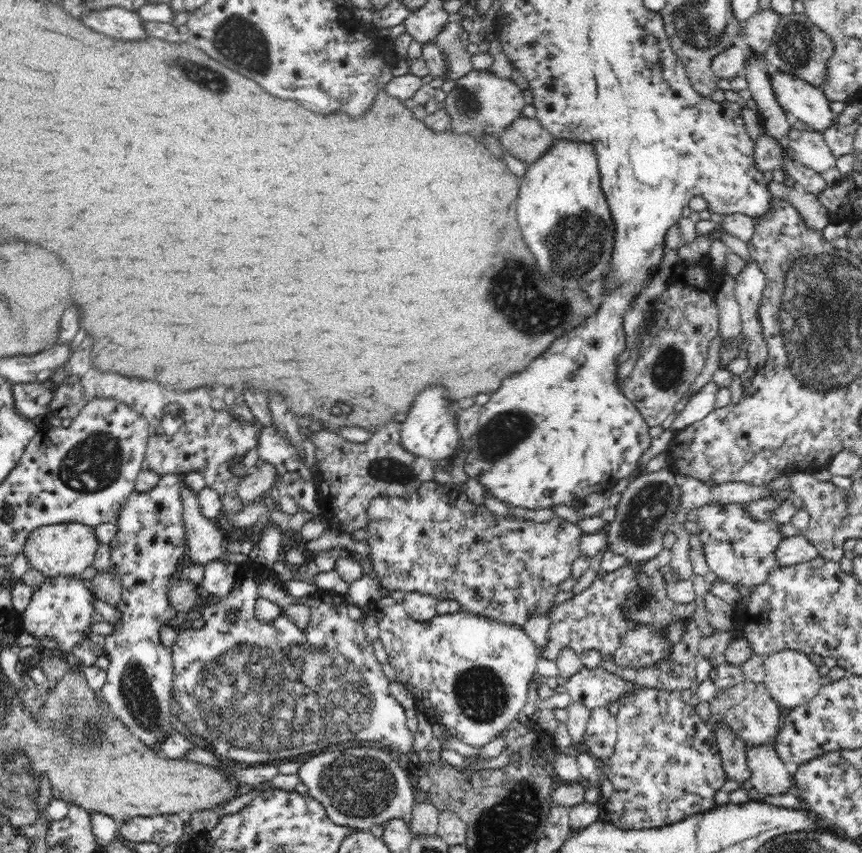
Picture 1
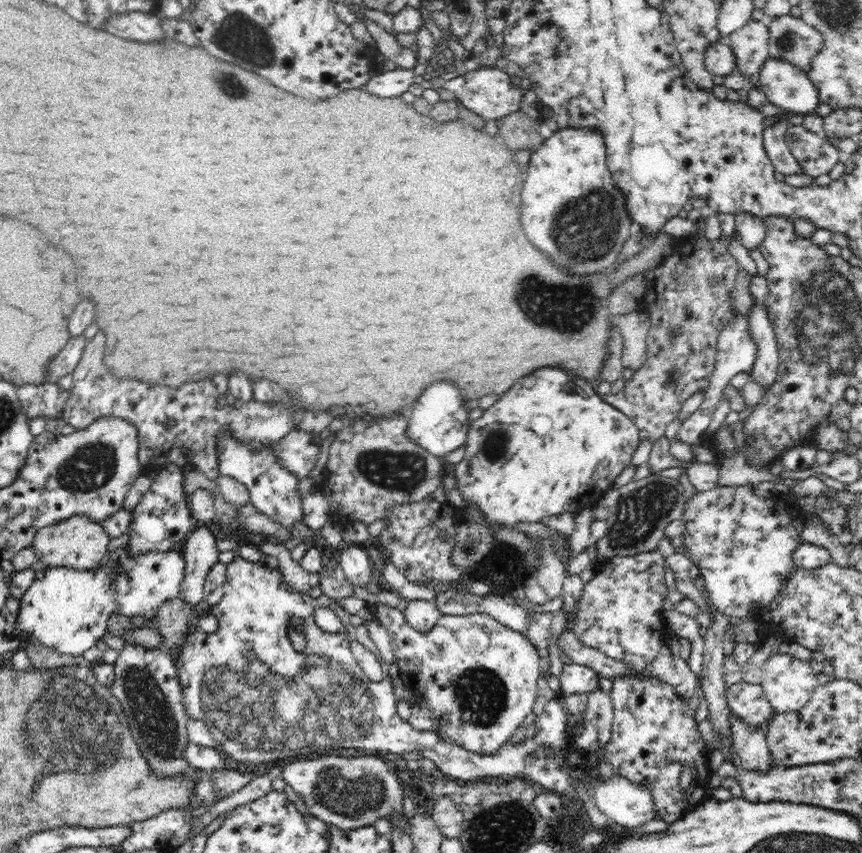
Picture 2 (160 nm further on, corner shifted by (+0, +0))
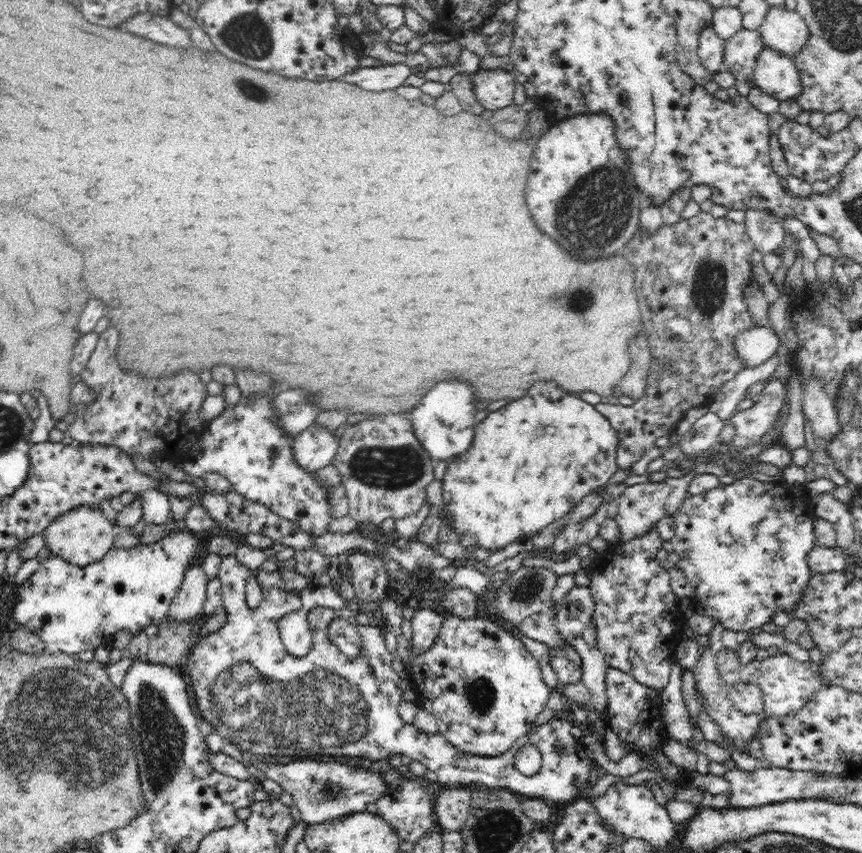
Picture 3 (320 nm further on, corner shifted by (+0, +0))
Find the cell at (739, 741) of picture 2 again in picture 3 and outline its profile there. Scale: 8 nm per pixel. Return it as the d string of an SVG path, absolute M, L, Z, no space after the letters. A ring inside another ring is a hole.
M708 647L704 649L698 662L691 670L695 682L694 690L698 693L700 704L708 718L712 719L720 727L720 730L727 738L731 738L736 743L738 750L744 751L745 745L749 742L748 740L752 740L752 738L757 736L758 726L760 726L763 716L744 714L734 706L729 697L729 685L722 680L716 664L717 654L718 652L714 652L714 650L708 650Z

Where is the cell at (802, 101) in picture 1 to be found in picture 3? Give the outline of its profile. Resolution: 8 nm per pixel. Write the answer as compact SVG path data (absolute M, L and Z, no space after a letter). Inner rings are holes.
M765 46L753 69L755 86L778 100L797 98L800 77L792 58Z

